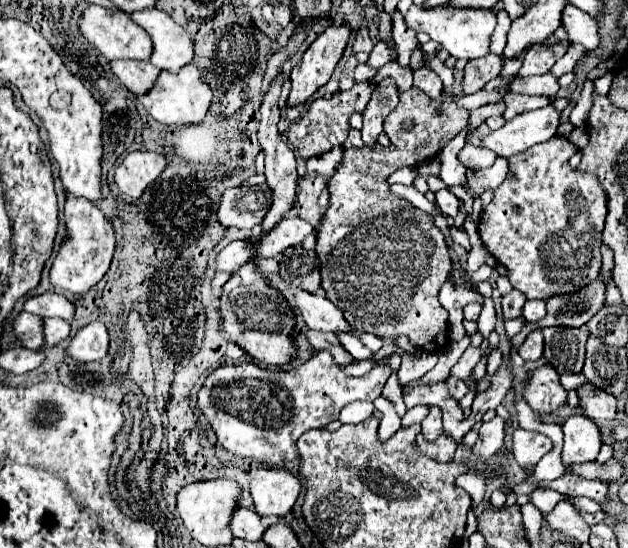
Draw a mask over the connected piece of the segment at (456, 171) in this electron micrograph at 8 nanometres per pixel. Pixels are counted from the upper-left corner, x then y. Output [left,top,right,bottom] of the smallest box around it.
[439,126,469,186]

